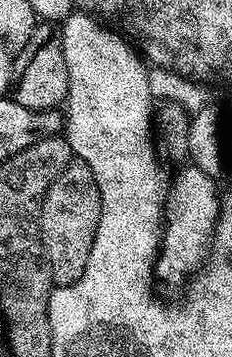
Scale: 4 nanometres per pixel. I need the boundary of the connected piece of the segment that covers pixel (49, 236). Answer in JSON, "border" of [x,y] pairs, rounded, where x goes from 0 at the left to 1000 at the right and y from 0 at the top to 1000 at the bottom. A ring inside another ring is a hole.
{"border":[[[310,443],[259,496],[198,535],[168,588],[168,658],[203,728],[216,731],[220,782],[237,804],[306,798],[366,765],[431,597],[431,529],[401,479],[384,462],[366,462],[366,451]]]}

